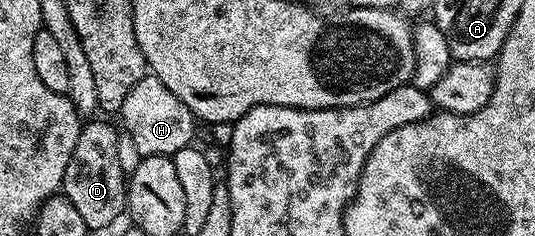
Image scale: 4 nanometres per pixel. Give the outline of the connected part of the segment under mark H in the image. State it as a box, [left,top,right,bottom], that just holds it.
[119,73,195,157]

